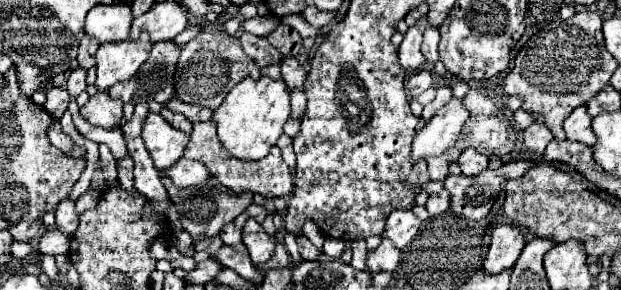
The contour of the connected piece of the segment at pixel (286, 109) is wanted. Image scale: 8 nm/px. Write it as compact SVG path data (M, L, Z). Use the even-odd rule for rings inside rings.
M268 76L258 80L244 78L228 92L226 100L212 118L218 124L220 142L234 158L260 160L276 144L284 122L290 118L290 90L284 86L284 80L272 80Z

